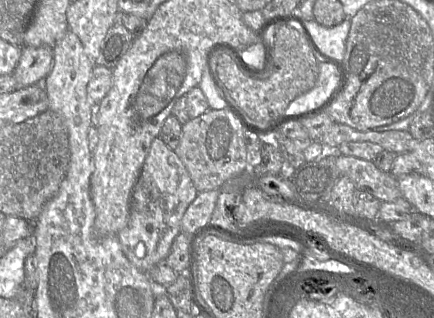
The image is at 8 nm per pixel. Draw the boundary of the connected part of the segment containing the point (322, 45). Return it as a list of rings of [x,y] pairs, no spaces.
[[[346,18],[342,23],[334,27],[325,27],[314,19],[304,21],[315,49],[322,55],[331,58],[330,61],[339,63],[343,61],[346,51],[346,40],[351,27],[351,18]]]

